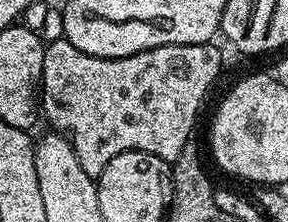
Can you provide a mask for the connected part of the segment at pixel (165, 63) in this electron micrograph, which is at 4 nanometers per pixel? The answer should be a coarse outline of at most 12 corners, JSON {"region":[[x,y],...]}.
{"region":[[45,47],[41,116],[97,178],[174,162],[223,56]]}

